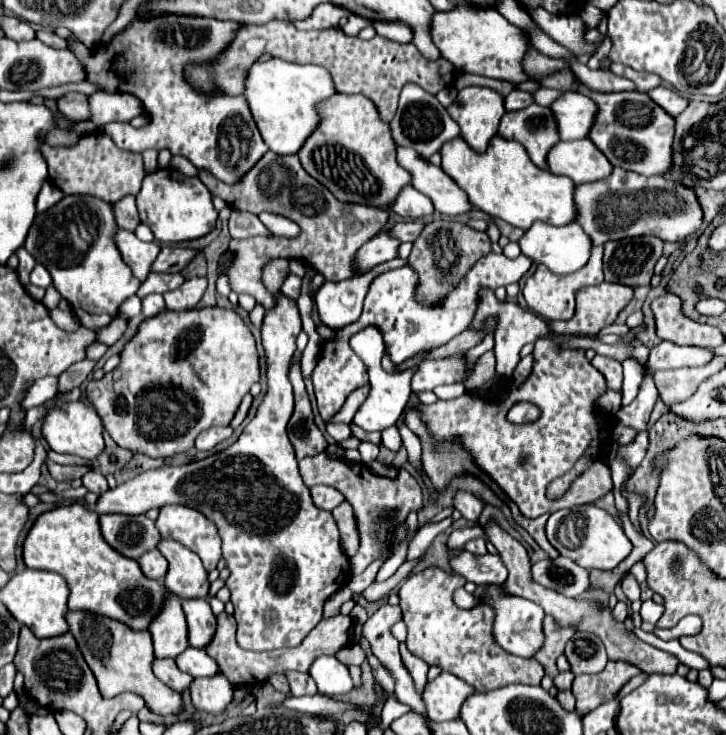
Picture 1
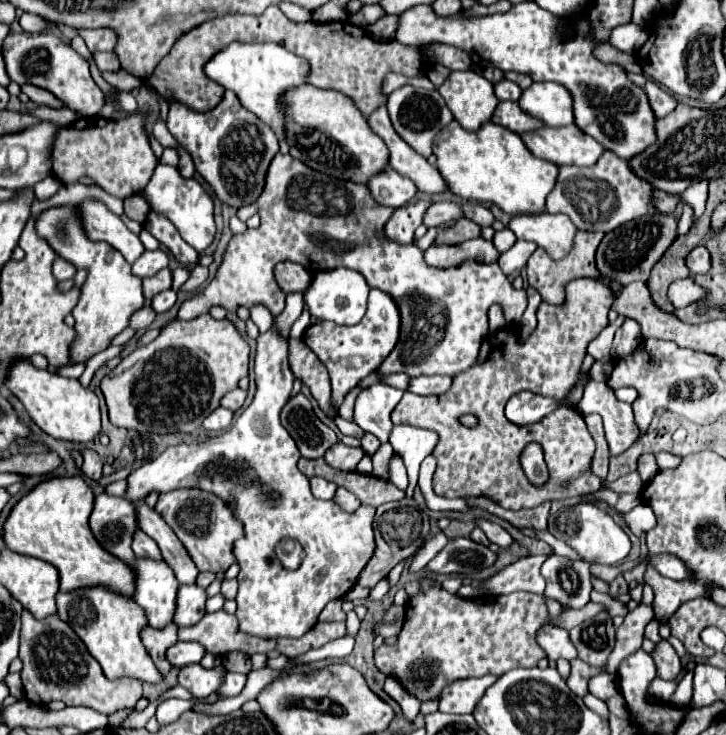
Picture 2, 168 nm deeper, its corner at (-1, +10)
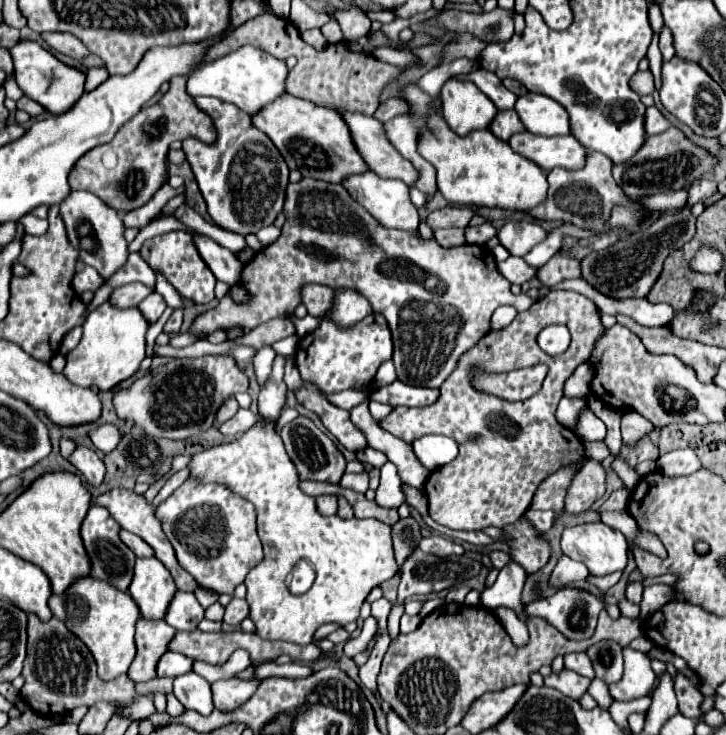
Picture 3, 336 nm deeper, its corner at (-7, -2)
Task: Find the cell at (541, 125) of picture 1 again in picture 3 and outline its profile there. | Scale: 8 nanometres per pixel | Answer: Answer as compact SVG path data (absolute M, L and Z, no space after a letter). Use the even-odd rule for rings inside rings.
M501 110L501 112L495 116L495 120L491 122L489 130L491 130L497 138L501 138L501 140L509 140L513 134L523 132L525 126L523 126L523 122L519 120L519 116L517 116L515 110Z

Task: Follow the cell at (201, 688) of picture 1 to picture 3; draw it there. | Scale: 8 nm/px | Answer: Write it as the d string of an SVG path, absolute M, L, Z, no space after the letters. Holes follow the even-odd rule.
M195 672L177 676L175 684L173 684L173 694L177 696L177 700L187 710L197 710L201 714L211 714L213 712L209 682Z

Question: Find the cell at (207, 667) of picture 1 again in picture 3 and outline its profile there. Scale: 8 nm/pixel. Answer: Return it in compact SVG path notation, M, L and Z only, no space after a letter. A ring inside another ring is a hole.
M165 652L157 664L157 676L173 676L187 674L193 670L193 660L187 656L179 656L177 652Z

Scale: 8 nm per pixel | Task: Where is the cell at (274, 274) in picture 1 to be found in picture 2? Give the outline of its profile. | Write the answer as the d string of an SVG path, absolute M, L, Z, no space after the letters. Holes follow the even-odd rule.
M281 262L275 268L275 278L277 284L281 286L283 292L305 292L305 288L309 288L313 276L307 268L303 268L301 264L293 264L293 262Z

